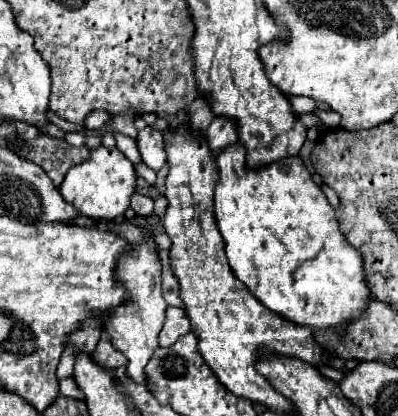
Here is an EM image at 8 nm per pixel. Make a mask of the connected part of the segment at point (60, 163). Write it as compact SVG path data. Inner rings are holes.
M18 123L18 131L22 131L26 139L30 139L30 147L18 147L16 153L24 155L24 159L30 159L32 163L38 163L56 187L62 183L70 167L90 157L90 149L86 145L72 147L66 141L44 135L36 127L26 127L24 123Z

